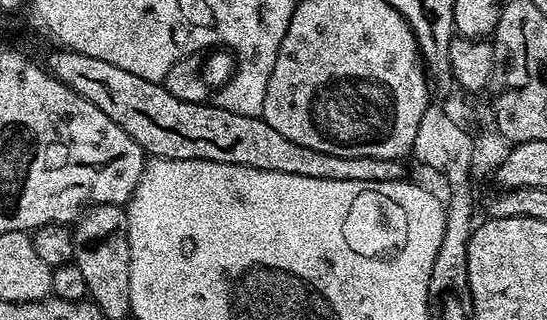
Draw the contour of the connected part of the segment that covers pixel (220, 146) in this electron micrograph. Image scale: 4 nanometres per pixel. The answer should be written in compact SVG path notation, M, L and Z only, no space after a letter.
M56 50L49 56L47 67L59 82L71 86L75 94L87 98L91 106L99 106L115 126L127 130L135 142L150 157L162 160L210 160L211 162L227 162L235 166L251 166L255 170L275 170L279 174L299 174L299 178L323 178L339 182L391 182L400 180L406 175L404 163L391 158L343 158L339 154L323 154L323 150L311 150L307 146L299 146L299 142L291 142L284 134L279 134L260 116L244 116L231 110L218 108L216 103L183 102L171 94L164 83L139 78L130 71L119 66L111 66L111 62L102 62L99 58L90 58L87 54L79 54L68 50Z

